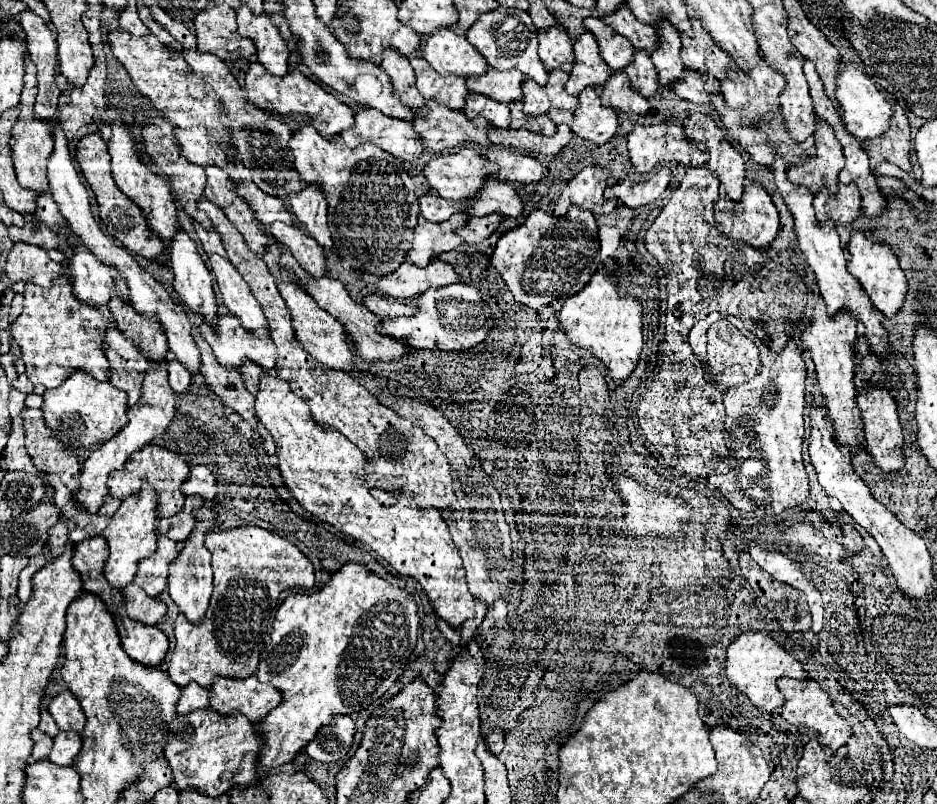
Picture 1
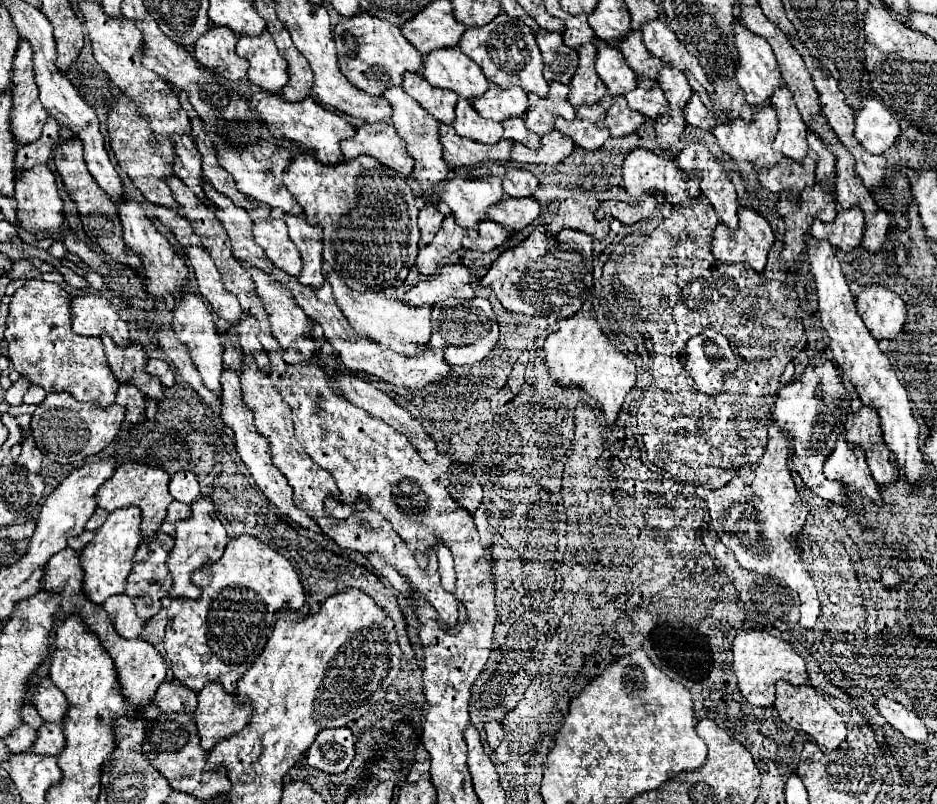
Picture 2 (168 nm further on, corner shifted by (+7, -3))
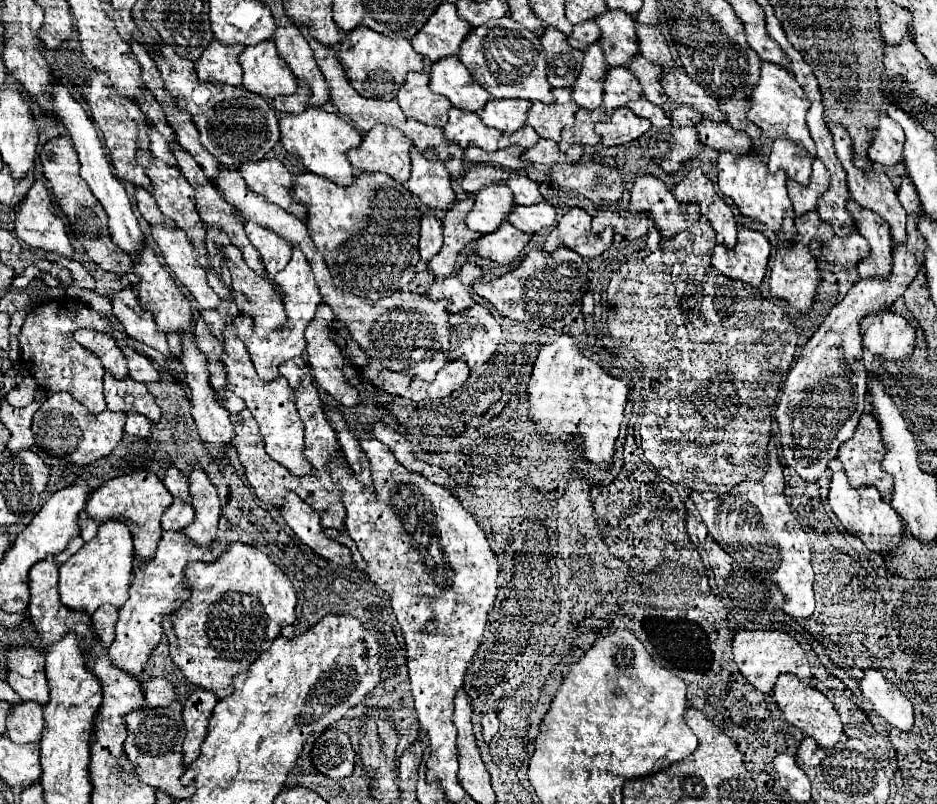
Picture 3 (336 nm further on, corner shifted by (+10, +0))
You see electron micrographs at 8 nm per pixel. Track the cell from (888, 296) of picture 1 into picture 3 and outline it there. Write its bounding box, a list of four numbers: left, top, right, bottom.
[861,308,915,360]

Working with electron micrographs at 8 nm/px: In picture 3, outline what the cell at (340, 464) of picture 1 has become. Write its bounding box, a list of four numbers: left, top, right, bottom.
[221,324,313,474]

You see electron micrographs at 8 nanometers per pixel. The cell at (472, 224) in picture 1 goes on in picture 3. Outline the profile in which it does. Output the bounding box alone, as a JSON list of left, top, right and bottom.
[473,222,531,264]

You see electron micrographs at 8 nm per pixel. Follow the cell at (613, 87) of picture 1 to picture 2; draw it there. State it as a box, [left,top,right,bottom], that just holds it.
[600,97,646,137]

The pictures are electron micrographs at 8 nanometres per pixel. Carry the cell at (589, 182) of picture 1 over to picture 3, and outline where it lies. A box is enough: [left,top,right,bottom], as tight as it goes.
[543,206,613,260]

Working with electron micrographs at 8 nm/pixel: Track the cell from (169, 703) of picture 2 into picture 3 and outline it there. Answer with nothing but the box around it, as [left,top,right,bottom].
[145,678,177,708]

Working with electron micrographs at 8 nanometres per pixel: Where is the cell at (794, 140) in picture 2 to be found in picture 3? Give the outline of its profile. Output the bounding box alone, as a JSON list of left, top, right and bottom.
[769,136,811,184]

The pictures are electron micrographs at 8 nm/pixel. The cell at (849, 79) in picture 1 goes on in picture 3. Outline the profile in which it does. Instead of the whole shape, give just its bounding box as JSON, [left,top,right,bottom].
[869,114,903,166]

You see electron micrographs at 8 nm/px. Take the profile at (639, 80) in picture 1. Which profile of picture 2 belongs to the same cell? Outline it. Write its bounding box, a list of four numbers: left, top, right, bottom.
[626,79,666,117]

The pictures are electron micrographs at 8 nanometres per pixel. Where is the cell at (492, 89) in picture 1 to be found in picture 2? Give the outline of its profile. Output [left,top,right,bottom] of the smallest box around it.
[472,83,528,121]

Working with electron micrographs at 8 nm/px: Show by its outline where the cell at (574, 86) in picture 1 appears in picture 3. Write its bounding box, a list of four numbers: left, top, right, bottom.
[571,44,607,110]

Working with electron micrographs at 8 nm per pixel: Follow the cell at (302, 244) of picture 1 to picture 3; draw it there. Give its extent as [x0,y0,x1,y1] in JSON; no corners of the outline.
[245,222,291,278]

